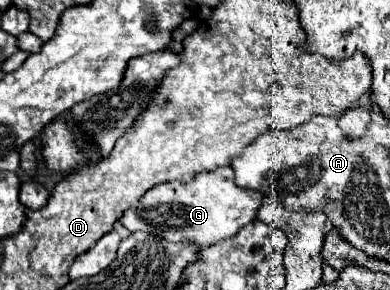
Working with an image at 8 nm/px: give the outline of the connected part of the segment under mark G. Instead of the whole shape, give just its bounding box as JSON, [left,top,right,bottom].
[122,167,262,247]

